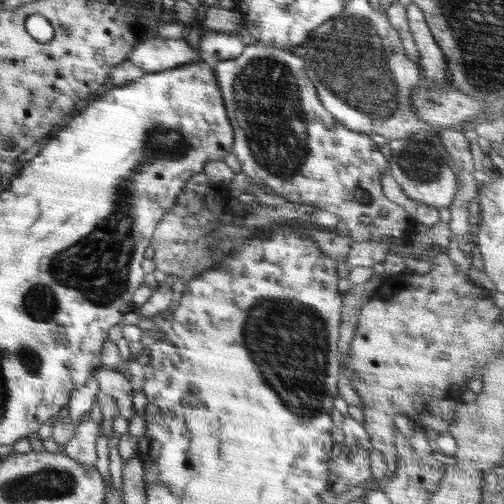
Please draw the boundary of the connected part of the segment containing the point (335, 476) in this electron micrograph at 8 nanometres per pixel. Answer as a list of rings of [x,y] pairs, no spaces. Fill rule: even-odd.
[[[349,414],[343,417],[341,428],[344,441],[334,444],[326,485],[327,494],[336,497],[371,477],[369,458],[374,449],[363,424]]]

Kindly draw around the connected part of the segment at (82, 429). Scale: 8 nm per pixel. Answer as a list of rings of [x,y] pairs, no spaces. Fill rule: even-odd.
[[[87,419],[76,426],[74,437],[63,446],[64,451],[68,456],[78,459],[80,463],[88,467],[95,467],[96,441],[100,431],[100,424],[96,424],[92,419]]]

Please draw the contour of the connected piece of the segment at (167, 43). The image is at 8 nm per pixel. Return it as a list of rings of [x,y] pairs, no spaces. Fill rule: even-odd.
[[[154,37],[147,41],[139,40],[127,57],[128,61],[140,68],[140,70],[144,70],[146,73],[165,71],[179,67],[180,65],[198,61],[198,59],[202,59],[200,52],[192,48],[183,38],[167,39],[160,37]]]

